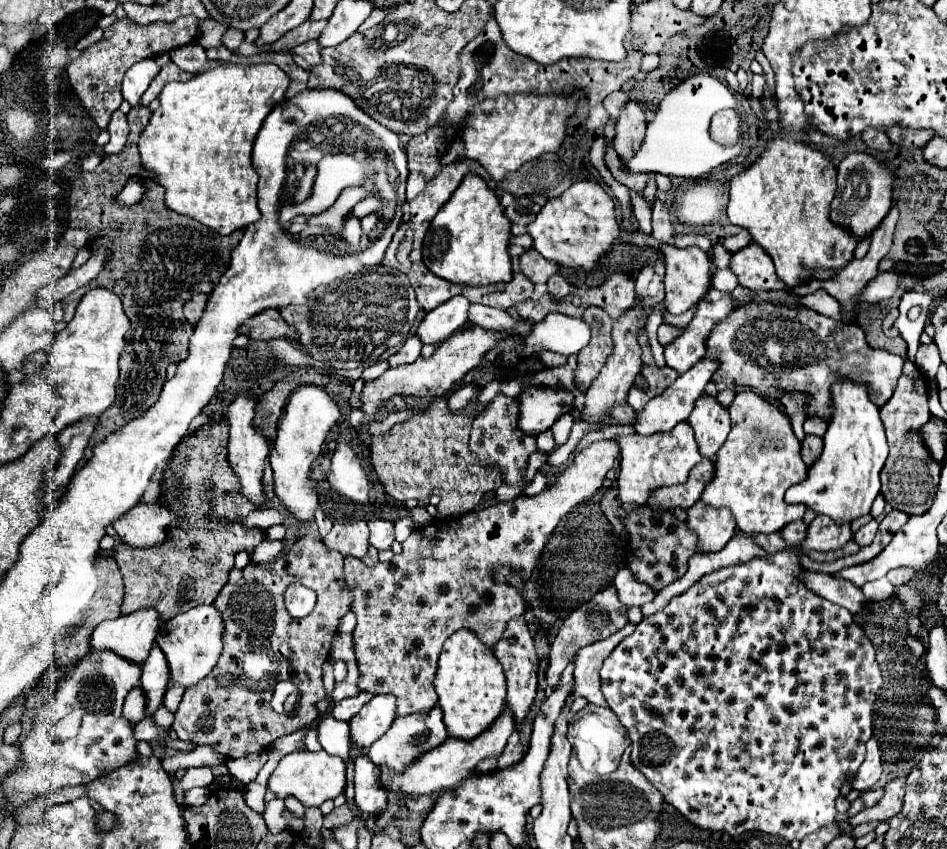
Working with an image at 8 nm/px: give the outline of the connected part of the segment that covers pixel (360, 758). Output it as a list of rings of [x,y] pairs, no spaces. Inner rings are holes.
[[[358,748],[360,754],[354,758],[354,790],[356,804],[370,814],[382,814],[386,808],[386,790],[380,784],[378,768],[372,764],[368,754]]]

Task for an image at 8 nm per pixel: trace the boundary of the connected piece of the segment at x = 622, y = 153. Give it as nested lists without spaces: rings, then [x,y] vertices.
[[[628,102],[622,110],[620,118],[616,120],[616,136],[614,136],[614,150],[618,152],[620,160],[630,160],[636,148],[640,148],[644,138],[644,112],[638,102]]]

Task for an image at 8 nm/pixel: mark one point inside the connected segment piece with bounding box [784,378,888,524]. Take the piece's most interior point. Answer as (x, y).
(843, 482)

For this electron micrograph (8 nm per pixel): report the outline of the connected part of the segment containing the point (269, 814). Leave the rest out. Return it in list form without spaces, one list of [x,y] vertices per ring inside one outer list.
[[[272,798],[268,800],[266,804],[266,810],[264,810],[264,820],[266,820],[266,826],[270,832],[280,832],[280,830],[286,830],[288,828],[288,822],[282,818],[282,812],[284,812],[284,802],[280,798]]]

